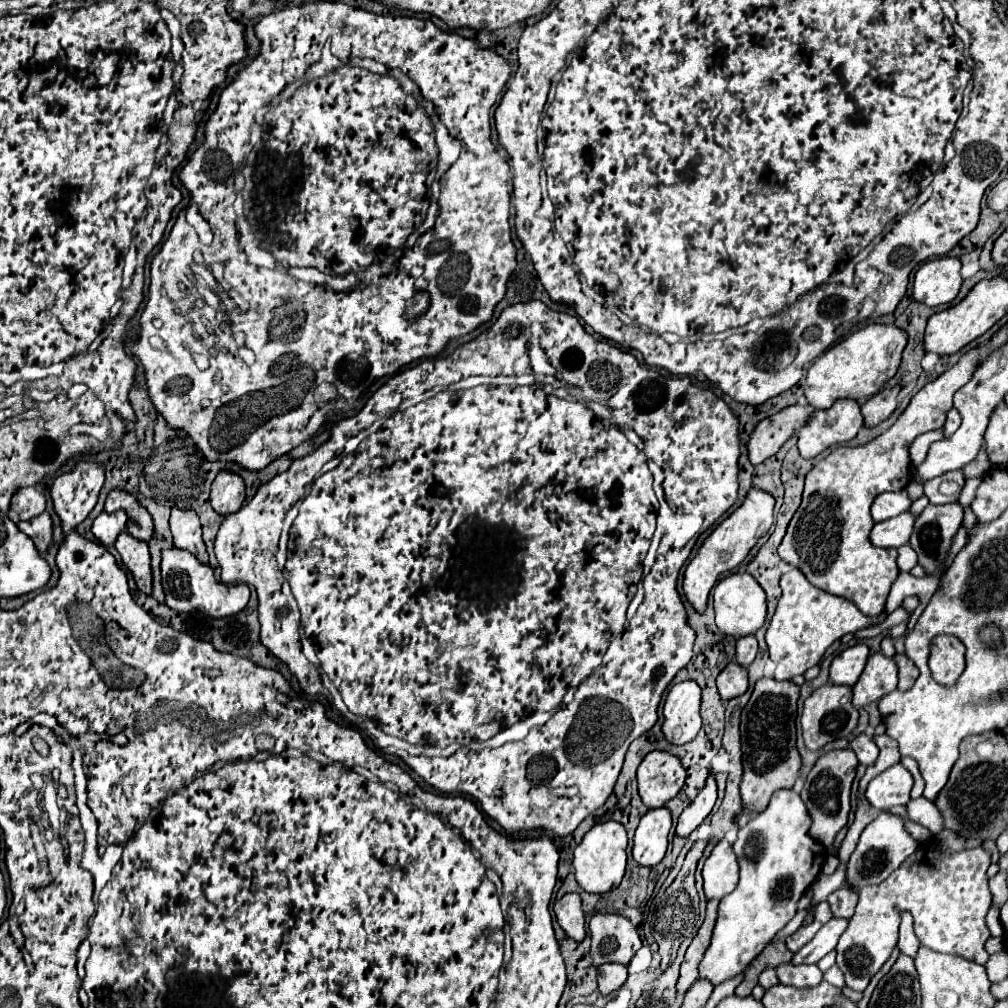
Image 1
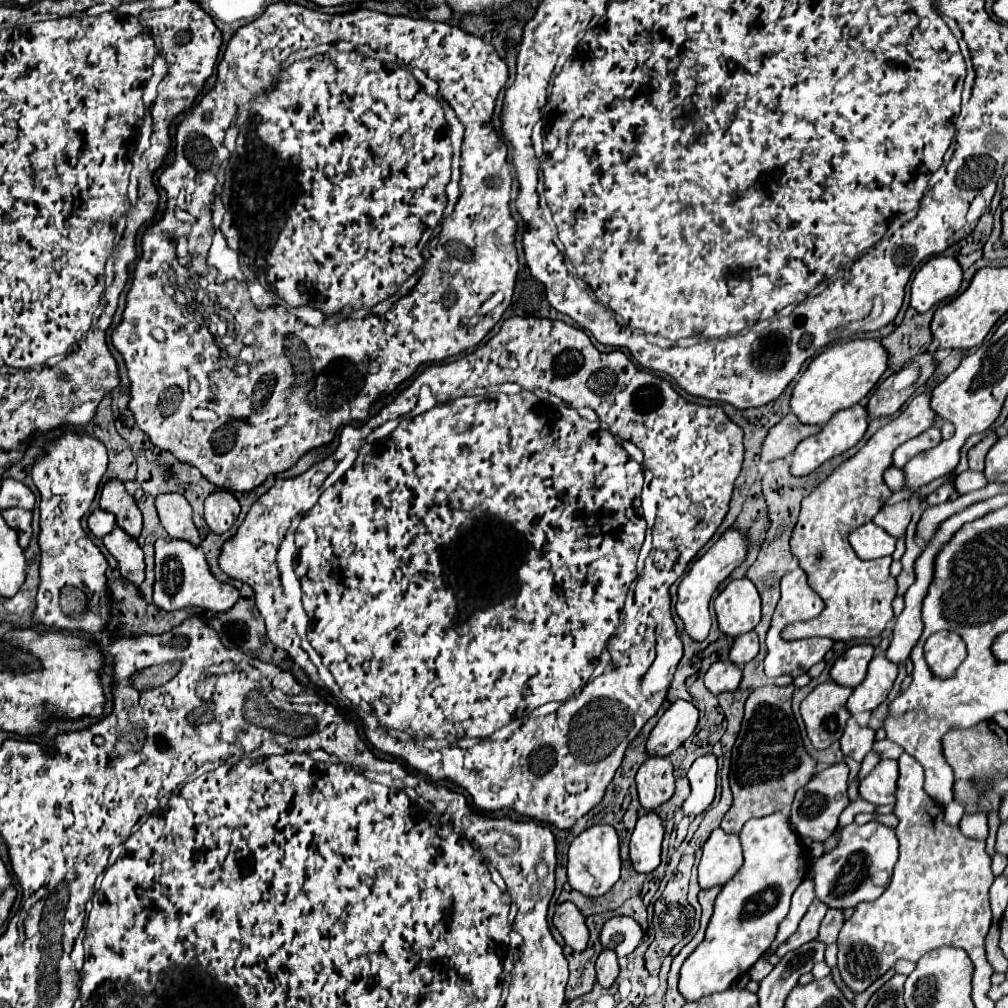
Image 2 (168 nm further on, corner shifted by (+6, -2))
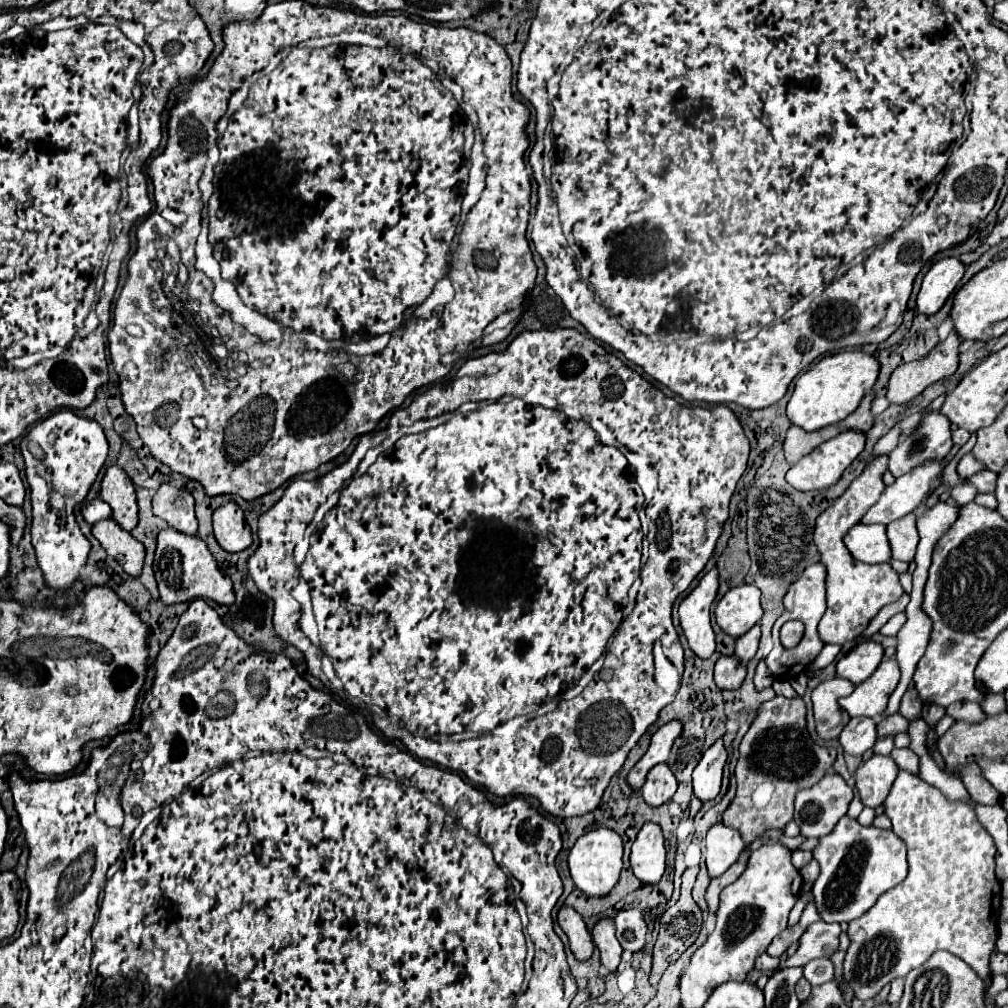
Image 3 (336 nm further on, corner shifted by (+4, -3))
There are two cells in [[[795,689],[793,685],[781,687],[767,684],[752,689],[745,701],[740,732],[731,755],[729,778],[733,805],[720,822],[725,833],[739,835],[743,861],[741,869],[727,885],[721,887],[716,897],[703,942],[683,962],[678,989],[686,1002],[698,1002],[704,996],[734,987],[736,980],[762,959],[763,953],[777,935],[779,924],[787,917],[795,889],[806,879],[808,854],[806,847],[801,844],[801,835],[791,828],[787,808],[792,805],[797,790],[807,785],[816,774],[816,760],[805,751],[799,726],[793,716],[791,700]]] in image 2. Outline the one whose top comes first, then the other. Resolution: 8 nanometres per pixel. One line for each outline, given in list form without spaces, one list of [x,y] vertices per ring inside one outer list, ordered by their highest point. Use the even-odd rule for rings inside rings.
[[[767,684],[763,687],[752,689],[744,704],[740,732],[732,749],[730,785],[733,794],[733,805],[721,819],[720,827],[728,834],[738,834],[743,825],[750,819],[768,814],[778,813],[792,805],[795,793],[802,786],[807,785],[816,774],[816,760],[806,752],[799,726],[795,722],[792,711],[792,696],[796,688],[793,685],[775,686]]]
[[[787,809],[750,818],[738,835],[743,855],[741,869],[721,887],[703,942],[683,962],[680,971],[678,989],[686,1002],[698,1002],[704,996],[734,987],[736,980],[762,959],[779,924],[787,917],[795,889],[805,881],[809,870],[806,847],[801,844],[801,835],[791,828]]]

